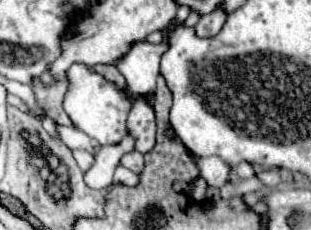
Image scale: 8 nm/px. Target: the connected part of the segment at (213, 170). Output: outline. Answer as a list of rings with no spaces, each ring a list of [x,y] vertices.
[[[195,157],[195,163],[199,167],[199,175],[207,181],[207,185],[211,187],[223,187],[225,183],[229,183],[229,173],[231,167],[219,159],[219,157]]]

